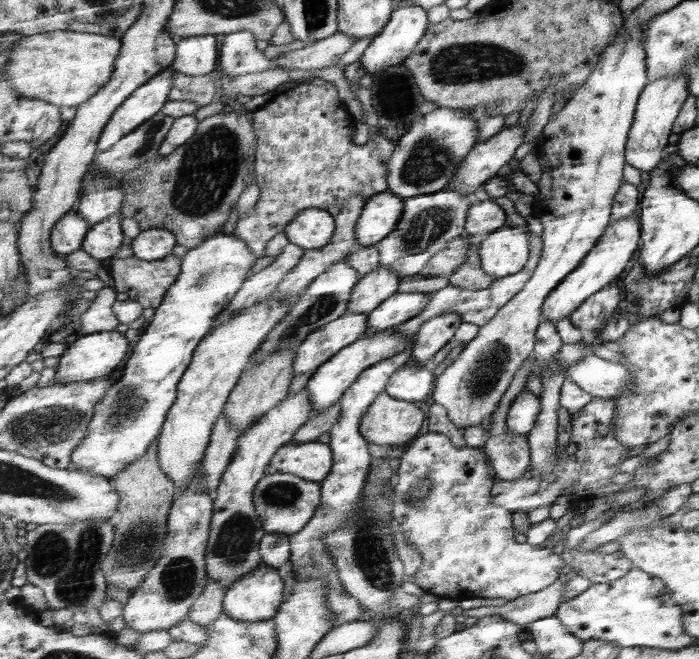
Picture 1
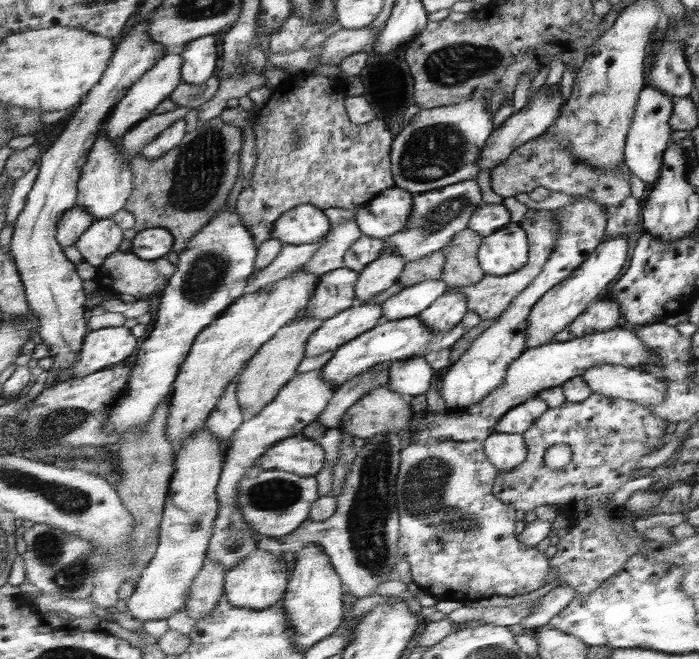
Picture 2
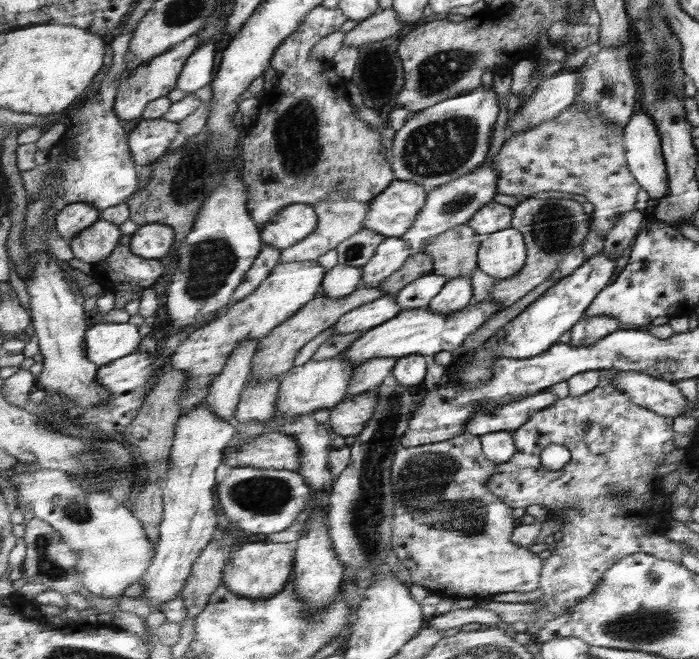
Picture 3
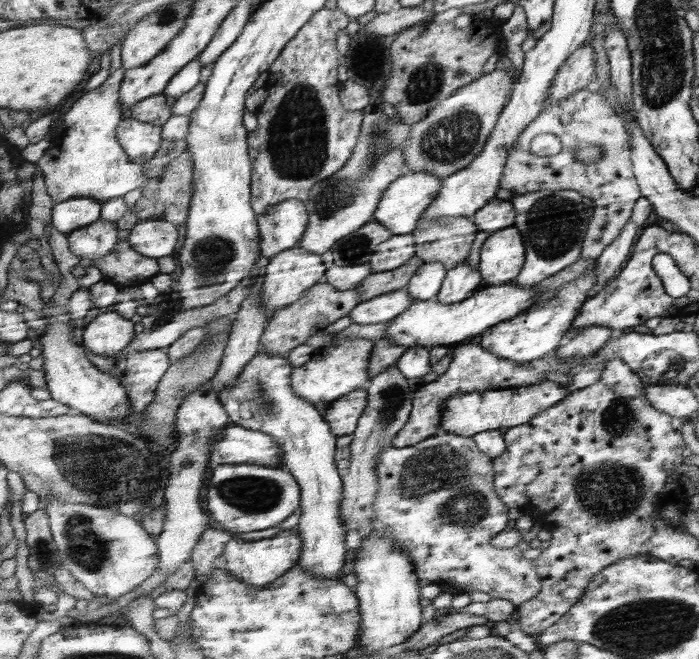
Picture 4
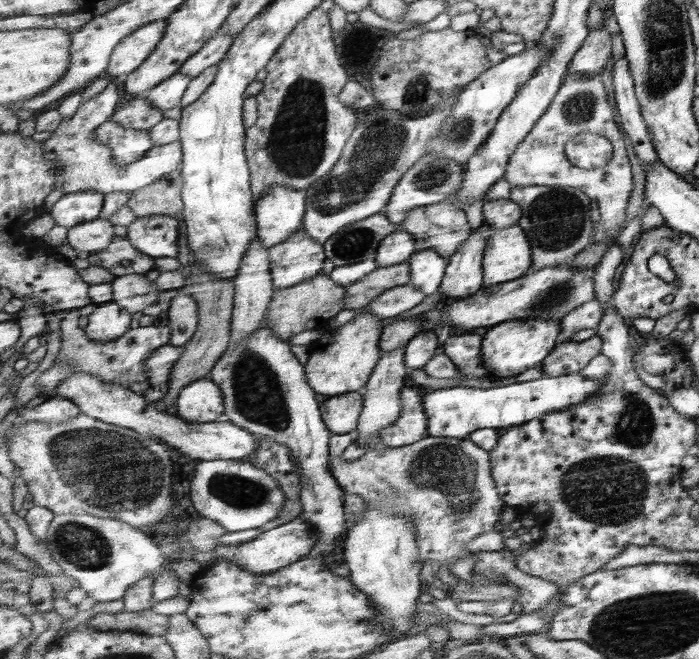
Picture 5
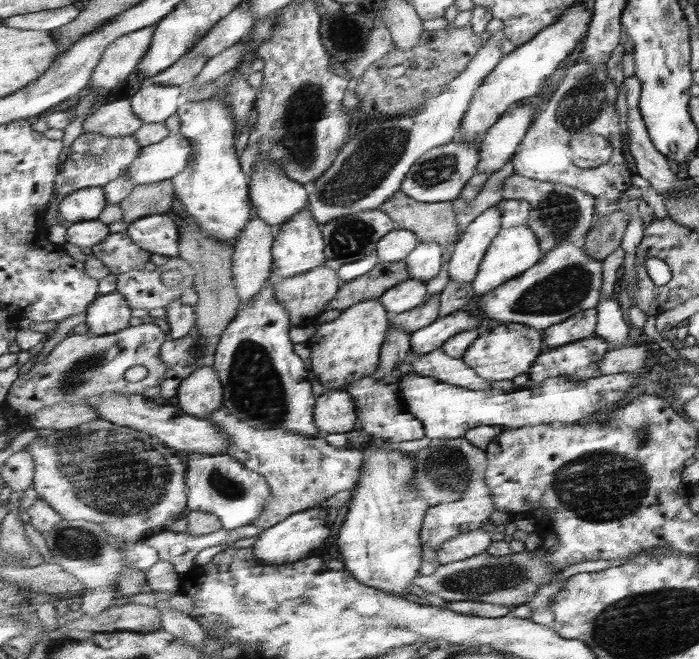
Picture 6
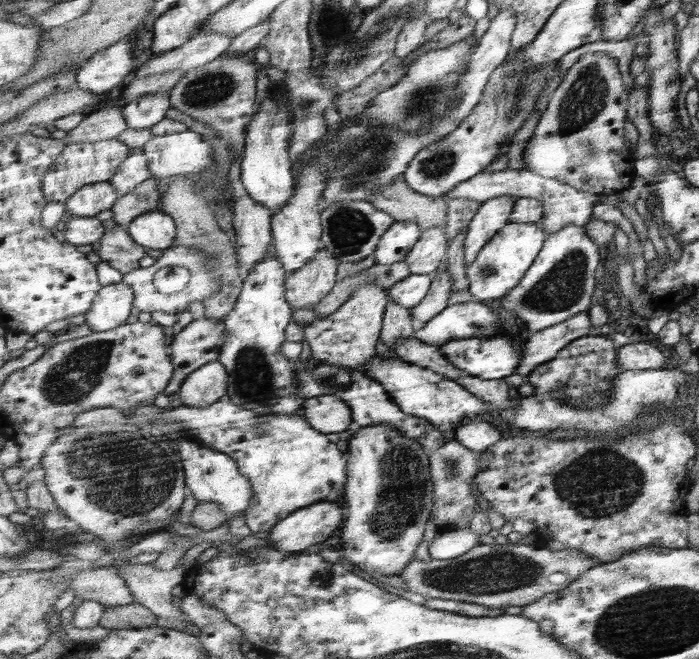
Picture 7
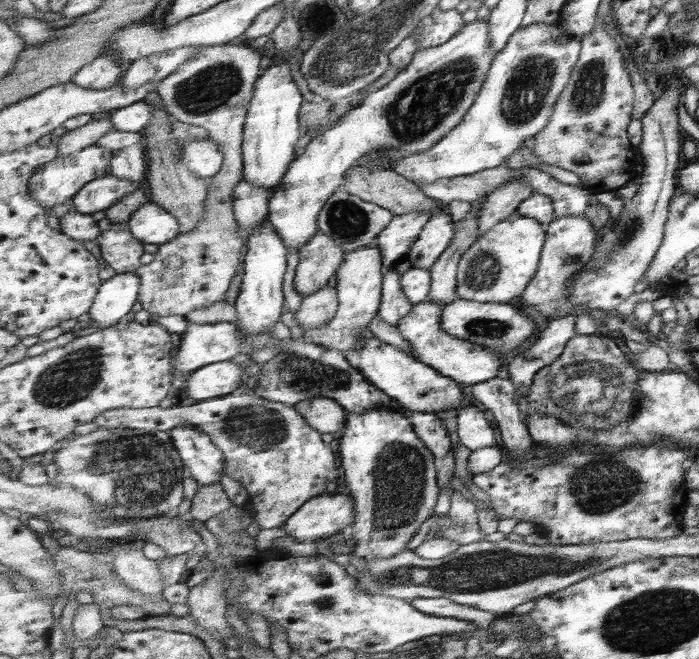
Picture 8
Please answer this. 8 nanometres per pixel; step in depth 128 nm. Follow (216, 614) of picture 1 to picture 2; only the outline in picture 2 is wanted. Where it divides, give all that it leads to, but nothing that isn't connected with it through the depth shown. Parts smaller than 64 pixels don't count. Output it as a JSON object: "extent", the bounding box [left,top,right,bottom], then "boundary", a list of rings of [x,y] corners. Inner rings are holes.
{"extent":[184,558,227,618],"boundary":[[[207,558],[199,576],[195,578],[191,595],[184,610],[191,618],[205,618],[218,607],[226,595],[227,570],[221,562]]]}

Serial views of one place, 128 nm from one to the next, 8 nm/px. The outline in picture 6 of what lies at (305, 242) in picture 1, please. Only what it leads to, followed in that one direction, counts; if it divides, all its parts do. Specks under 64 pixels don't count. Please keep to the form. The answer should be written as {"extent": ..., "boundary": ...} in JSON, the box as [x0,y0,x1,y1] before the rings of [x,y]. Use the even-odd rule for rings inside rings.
{"extent":[250,160,310,229],"boundary":[[[261,160],[255,166],[255,174],[251,174],[250,197],[254,206],[254,212],[257,212],[267,224],[275,229],[289,222],[295,214],[308,208],[310,201],[310,187],[287,175],[285,170],[281,170],[275,162],[271,160]]]}

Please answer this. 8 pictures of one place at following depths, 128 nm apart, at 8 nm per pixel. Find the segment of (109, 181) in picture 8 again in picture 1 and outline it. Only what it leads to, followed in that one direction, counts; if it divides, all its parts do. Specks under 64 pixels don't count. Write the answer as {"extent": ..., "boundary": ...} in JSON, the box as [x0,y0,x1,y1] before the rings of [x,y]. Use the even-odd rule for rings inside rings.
{"extent":[51,209,91,258],"boundary":[[[76,209],[67,213],[51,231],[51,244],[56,254],[66,258],[69,254],[82,250],[85,236],[91,227],[89,220],[85,220]]]}

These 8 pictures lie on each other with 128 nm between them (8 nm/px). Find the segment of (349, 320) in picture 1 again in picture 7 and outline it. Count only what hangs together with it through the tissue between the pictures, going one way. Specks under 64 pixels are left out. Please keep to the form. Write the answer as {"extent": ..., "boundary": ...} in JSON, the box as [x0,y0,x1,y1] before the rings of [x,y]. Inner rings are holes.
{"extent":[389,274,433,309],"boundary":[[[429,274],[407,276],[389,289],[390,300],[395,300],[401,306],[407,306],[408,309],[419,306],[431,290],[432,278],[433,276]]]}

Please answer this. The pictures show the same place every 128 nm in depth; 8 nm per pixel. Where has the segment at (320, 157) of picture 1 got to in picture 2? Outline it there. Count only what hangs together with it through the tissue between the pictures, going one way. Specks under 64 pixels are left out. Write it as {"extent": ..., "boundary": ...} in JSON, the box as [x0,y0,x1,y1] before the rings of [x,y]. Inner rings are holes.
{"extent":[236,71,396,247],"boundary":[[[312,71],[297,72],[272,91],[269,102],[259,112],[255,128],[259,161],[236,202],[236,210],[250,227],[258,247],[273,238],[273,223],[289,209],[315,205],[324,211],[330,208],[358,211],[369,205],[378,193],[396,186],[391,158],[394,136],[390,126],[379,118],[365,125],[354,124],[346,112],[347,93],[341,79],[318,76]]]}

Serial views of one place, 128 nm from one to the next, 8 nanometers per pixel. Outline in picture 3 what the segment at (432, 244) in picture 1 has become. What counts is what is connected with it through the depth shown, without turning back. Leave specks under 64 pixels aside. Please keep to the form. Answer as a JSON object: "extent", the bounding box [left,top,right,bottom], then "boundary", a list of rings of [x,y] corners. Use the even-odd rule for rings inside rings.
{"extent":[402,159,498,253],"boundary":[[[492,159],[479,166],[479,169],[473,170],[471,174],[455,178],[454,181],[428,192],[427,204],[423,206],[413,227],[402,238],[407,239],[414,253],[425,251],[427,244],[431,244],[433,238],[437,238],[439,234],[446,233],[455,226],[467,224],[484,206],[493,202],[498,193],[498,180],[498,168],[495,167]]]}

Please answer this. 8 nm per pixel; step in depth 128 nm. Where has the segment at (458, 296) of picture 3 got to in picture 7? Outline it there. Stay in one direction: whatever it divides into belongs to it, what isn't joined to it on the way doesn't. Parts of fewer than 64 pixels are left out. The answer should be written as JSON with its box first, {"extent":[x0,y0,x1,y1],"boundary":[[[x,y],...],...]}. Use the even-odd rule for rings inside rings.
{"extent":[465,196,519,266],"boundary":[[[499,196],[481,204],[479,212],[468,226],[467,236],[465,237],[465,263],[466,266],[478,260],[483,246],[491,242],[506,224],[510,223],[511,213],[514,212],[515,201],[519,198],[515,196]]]}

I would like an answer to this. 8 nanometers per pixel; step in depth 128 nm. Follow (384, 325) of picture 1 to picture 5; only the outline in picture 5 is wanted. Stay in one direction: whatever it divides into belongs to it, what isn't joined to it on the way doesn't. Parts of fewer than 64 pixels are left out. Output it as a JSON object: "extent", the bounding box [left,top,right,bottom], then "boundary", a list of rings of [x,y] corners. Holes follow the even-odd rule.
{"extent":[409,250,448,296],"boundary":[[[435,250],[417,252],[416,256],[411,258],[409,265],[411,265],[411,283],[415,288],[423,290],[426,296],[435,294],[441,288],[448,260]]]}

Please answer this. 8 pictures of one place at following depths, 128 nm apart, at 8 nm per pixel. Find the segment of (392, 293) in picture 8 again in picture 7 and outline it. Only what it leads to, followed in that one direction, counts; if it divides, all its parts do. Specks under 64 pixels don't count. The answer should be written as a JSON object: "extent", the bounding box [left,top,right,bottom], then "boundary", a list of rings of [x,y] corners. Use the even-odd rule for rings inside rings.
{"extent":[382,300,416,350],"boundary":[[[390,300],[383,318],[382,341],[390,350],[394,350],[397,340],[414,336],[416,333],[414,322],[411,309]]]}

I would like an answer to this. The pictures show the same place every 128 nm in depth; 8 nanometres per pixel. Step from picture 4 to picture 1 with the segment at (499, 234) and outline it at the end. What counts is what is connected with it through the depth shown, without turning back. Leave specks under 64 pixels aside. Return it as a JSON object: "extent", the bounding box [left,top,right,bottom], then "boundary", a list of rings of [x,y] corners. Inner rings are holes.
{"extent":[480,226,530,278],"boundary":[[[505,226],[480,241],[483,270],[495,278],[519,274],[530,262],[530,238],[522,228]]]}

